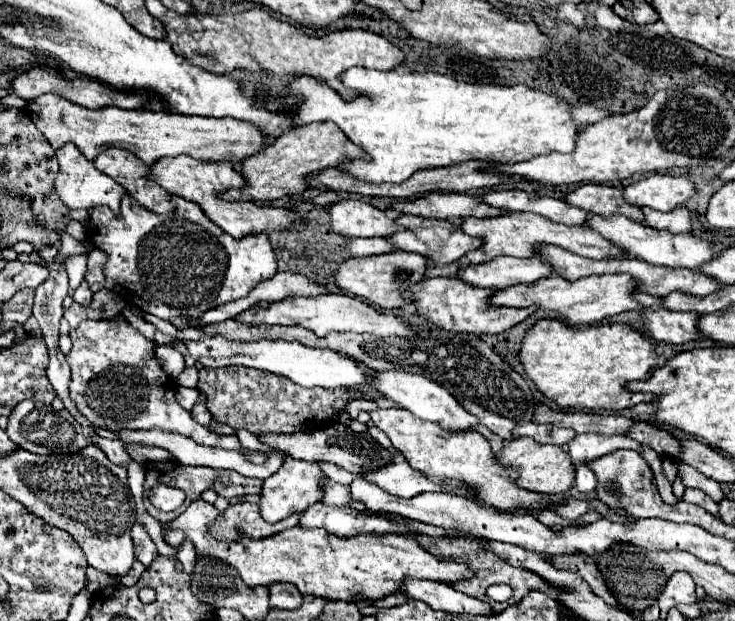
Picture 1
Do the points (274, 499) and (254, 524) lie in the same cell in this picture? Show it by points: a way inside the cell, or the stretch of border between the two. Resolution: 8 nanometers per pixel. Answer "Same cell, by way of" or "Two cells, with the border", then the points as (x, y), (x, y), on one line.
Two cells, with the border (258, 505), (260, 506), (262, 517), (268, 523), (275, 523), (294, 513), (302, 512)

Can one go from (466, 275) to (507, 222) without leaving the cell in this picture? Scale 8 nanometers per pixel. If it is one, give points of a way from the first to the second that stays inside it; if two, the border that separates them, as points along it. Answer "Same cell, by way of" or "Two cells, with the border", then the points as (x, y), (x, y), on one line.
Two cells, with the border (471, 264), (486, 263), (486, 261), (491, 261), (492, 259), (498, 258), (499, 256), (512, 256), (517, 258), (535, 256)

